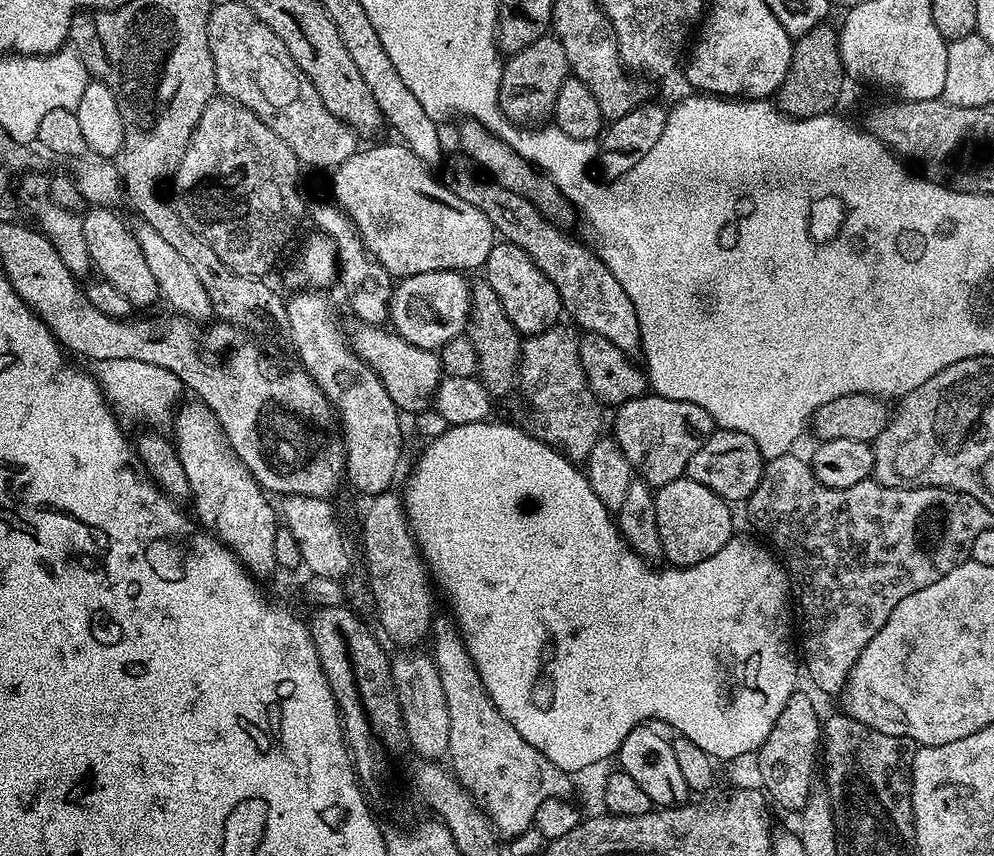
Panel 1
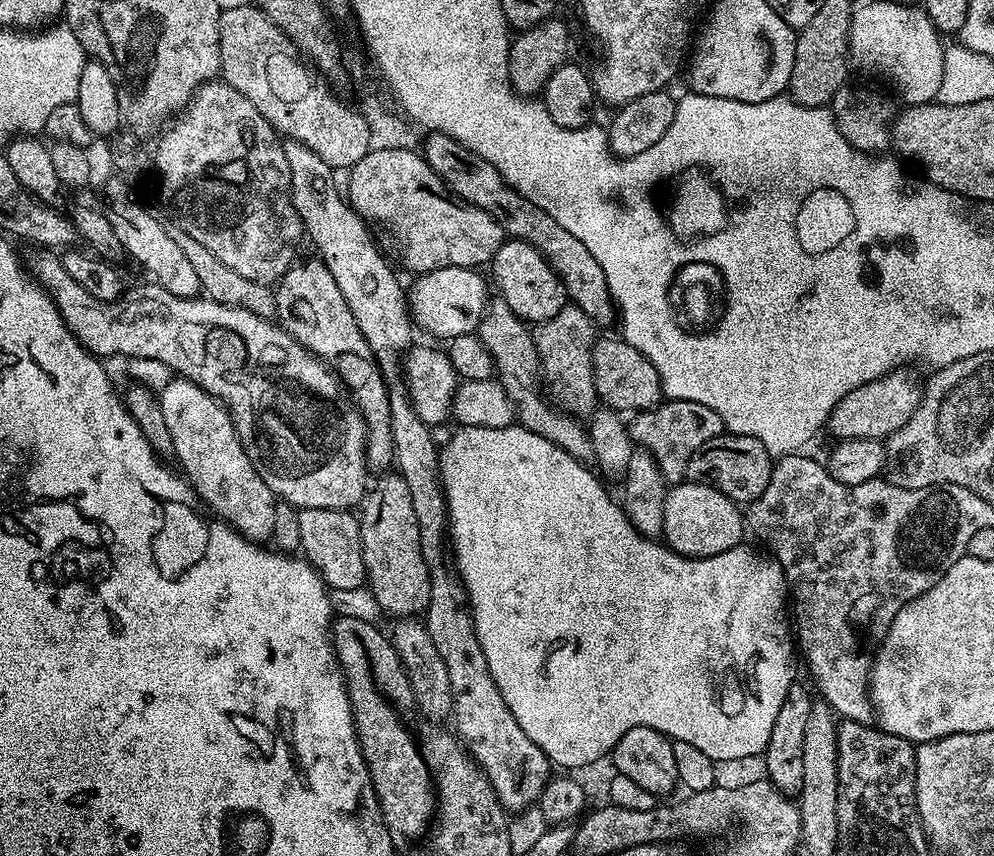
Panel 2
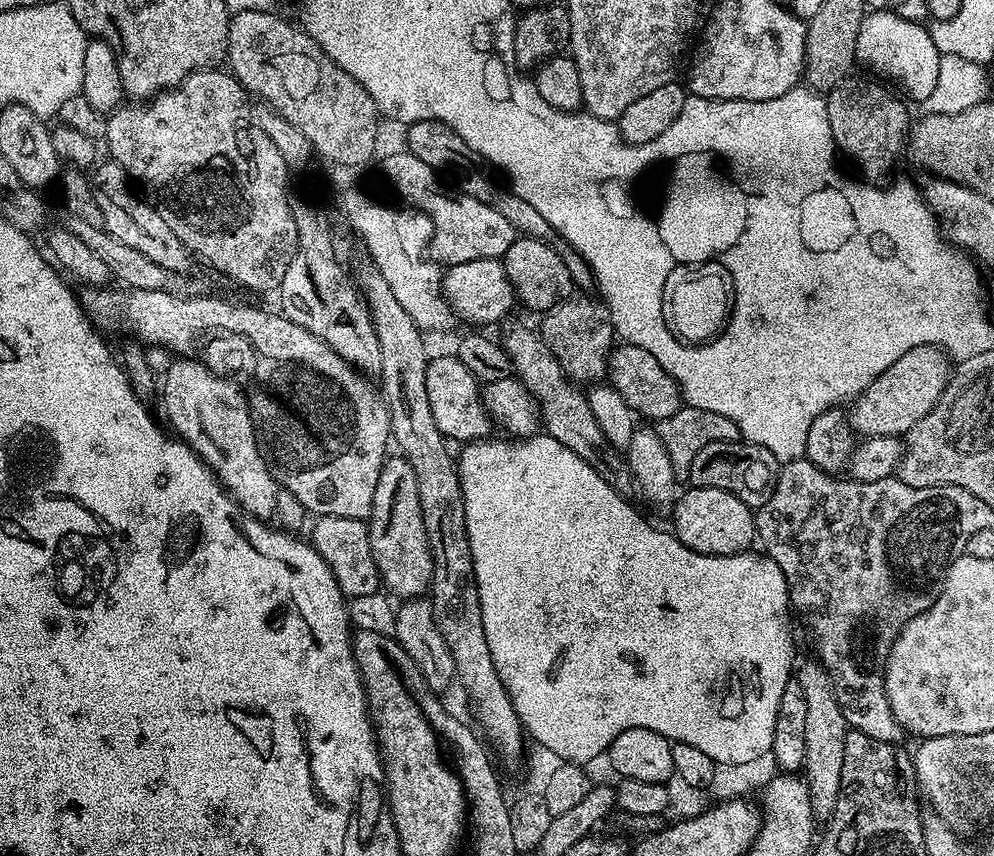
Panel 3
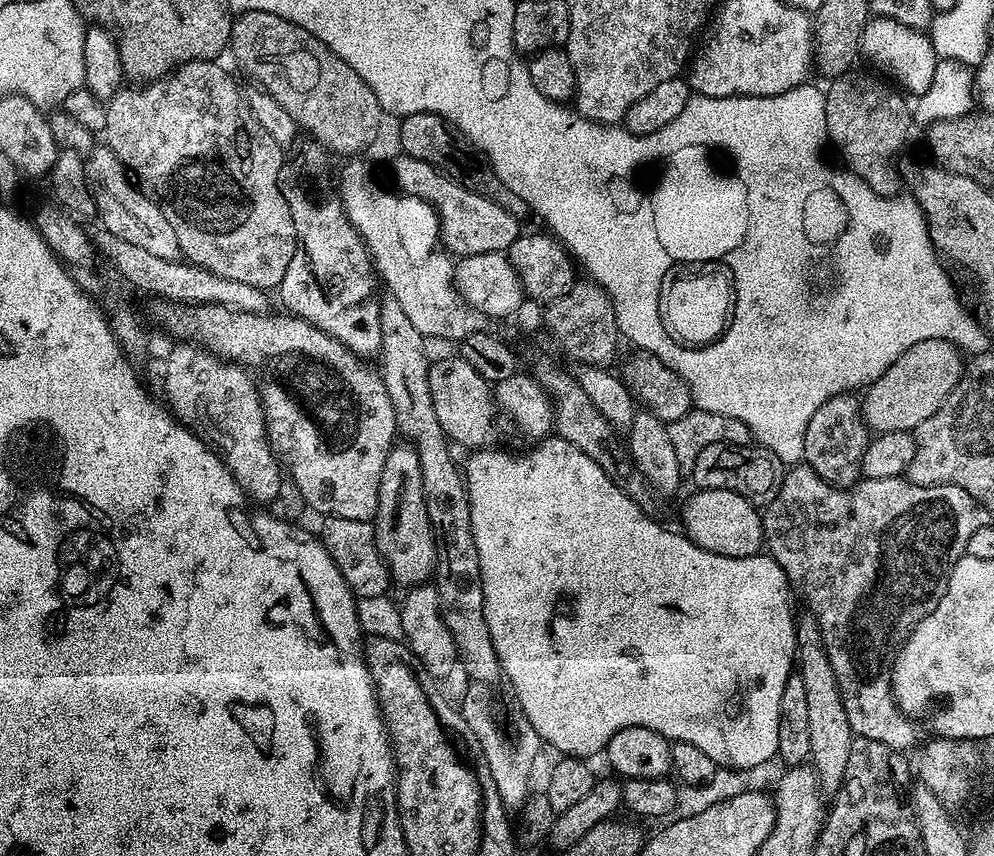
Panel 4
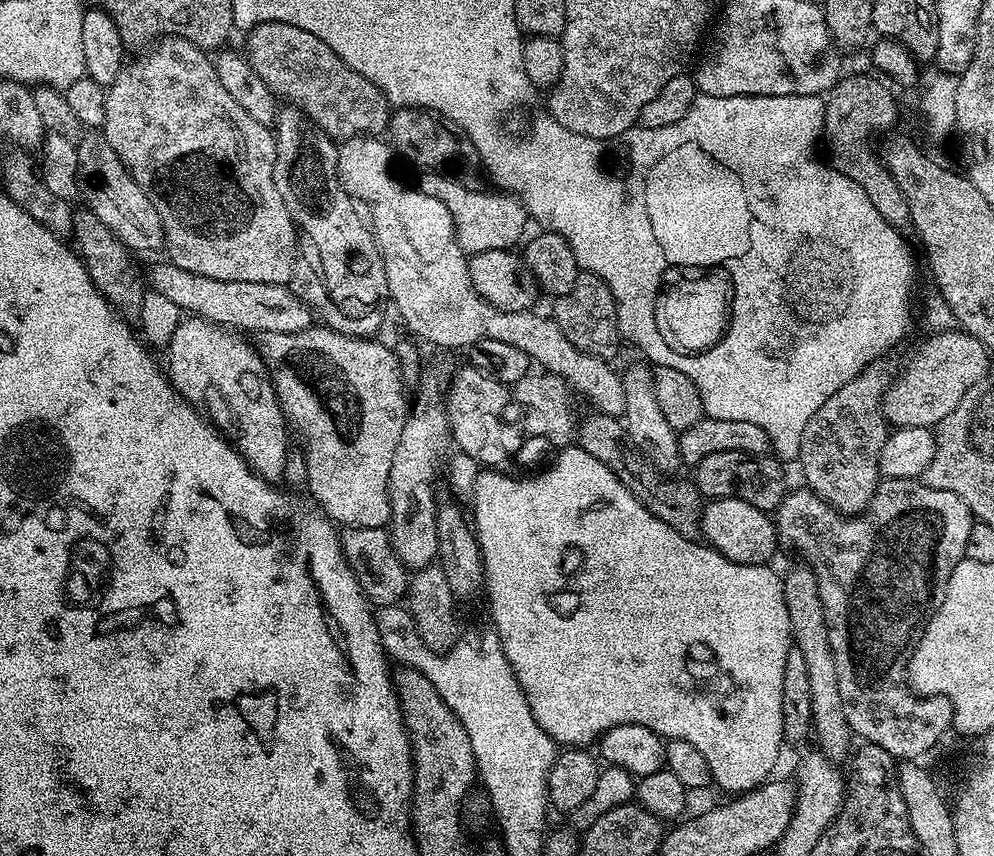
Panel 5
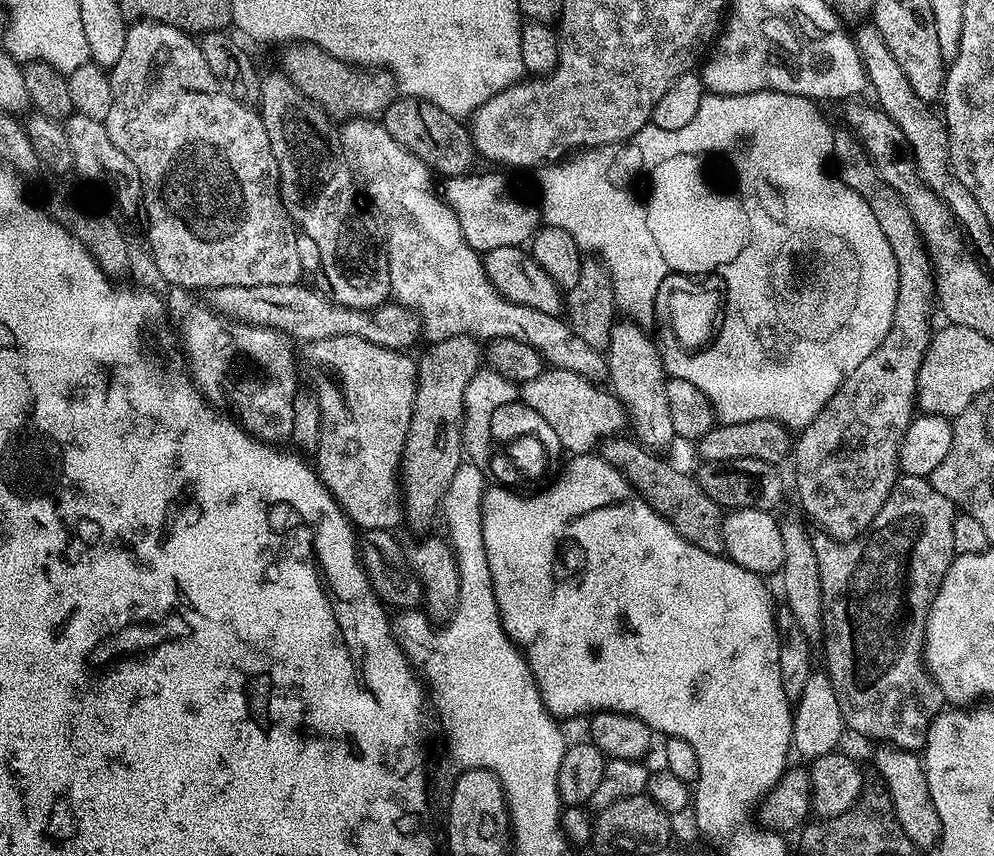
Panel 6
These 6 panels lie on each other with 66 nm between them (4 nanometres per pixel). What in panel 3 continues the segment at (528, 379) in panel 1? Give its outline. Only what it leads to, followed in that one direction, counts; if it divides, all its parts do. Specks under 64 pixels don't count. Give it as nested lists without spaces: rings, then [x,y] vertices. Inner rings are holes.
[[[573,294],[568,300],[563,300],[561,304],[554,305],[547,312],[543,313],[544,320],[538,327],[539,335],[544,337],[544,343],[556,356],[556,360],[562,366],[564,375],[573,382],[588,380],[596,382],[607,373],[608,357],[614,347],[614,329],[612,319],[608,313],[608,308],[595,295],[592,294]]]

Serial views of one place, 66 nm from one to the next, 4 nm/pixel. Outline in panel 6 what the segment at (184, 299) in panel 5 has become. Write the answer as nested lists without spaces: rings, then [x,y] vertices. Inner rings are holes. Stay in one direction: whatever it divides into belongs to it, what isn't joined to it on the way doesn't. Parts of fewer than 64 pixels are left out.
[[[304,282],[286,286],[222,286],[211,289],[207,296],[209,307],[221,316],[238,320],[241,324],[273,328],[275,332],[283,332],[296,342],[357,336],[366,338],[366,342],[393,348],[395,352],[404,352],[412,350],[408,348],[414,347],[416,339],[422,336],[420,317],[403,304],[388,302],[375,311],[346,308],[342,304],[335,304],[325,293]]]

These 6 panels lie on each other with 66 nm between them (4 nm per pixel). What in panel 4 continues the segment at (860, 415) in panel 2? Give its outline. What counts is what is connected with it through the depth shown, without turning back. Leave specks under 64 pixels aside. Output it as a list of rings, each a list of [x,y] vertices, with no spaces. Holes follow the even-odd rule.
[[[926,338],[926,342],[914,342],[910,350],[903,352],[877,380],[867,385],[868,394],[862,398],[864,420],[876,434],[912,432],[922,422],[926,422],[926,418],[938,414],[946,398],[950,398],[965,374],[965,357],[955,345],[942,338]]]

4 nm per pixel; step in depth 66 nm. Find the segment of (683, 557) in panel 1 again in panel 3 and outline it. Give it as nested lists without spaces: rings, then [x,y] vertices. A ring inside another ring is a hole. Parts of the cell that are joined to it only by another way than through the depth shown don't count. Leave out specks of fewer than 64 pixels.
[[[689,487],[687,491],[679,493],[670,513],[670,528],[690,550],[707,556],[737,556],[757,543],[756,518],[742,498],[734,498],[734,494],[717,488]]]

